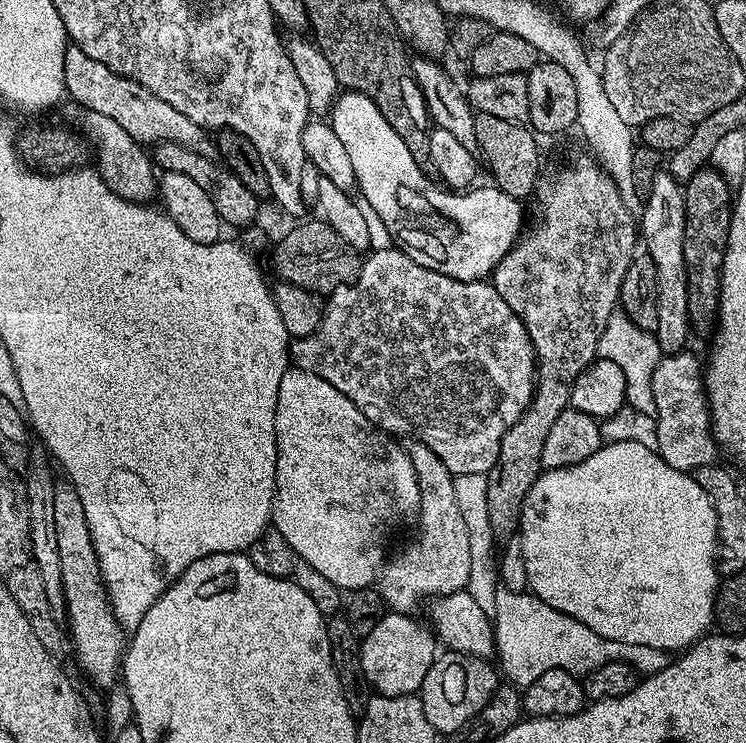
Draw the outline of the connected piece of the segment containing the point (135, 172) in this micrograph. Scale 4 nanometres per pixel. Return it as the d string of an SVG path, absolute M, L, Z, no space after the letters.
M87 110L79 113L80 124L78 128L81 133L90 141L94 149L94 164L100 176L106 182L108 189L127 200L133 200L136 204L151 201L158 192L158 172L154 167L154 160L146 153L145 145L139 144L114 118L106 118L106 114L89 112Z

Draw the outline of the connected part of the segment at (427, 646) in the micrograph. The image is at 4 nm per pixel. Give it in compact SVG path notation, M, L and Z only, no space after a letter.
M389 611L382 618L382 622L378 622L374 630L370 630L370 634L362 637L362 674L366 674L368 687L373 693L381 696L410 696L419 693L426 678L426 670L430 670L437 658L438 640L414 617L412 614Z

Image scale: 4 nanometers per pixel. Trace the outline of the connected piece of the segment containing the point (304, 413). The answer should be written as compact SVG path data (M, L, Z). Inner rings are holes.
M289 366L282 374L282 382L278 382L278 406L274 414L274 430L276 431L276 493L272 499L271 527L276 528L278 534L282 534L282 538L286 538L286 542L290 542L290 546L294 546L299 559L314 566L314 570L318 570L318 574L330 578L330 582L334 582L334 586L338 586L342 590L373 587L377 583L382 565L386 560L384 547L388 544L388 535L395 528L402 527L407 520L415 521L420 510L420 487L407 451L403 447L399 448L396 445L399 443L389 433L381 432L375 424L371 424L362 414L362 410L358 410L358 406L354 406L354 402L350 402L350 398L346 398L346 394L342 394L342 390L334 390L334 386L330 386L330 382L326 382L326 378L295 366Z

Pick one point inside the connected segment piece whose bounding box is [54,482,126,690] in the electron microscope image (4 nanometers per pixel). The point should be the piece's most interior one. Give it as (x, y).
(99, 640)

